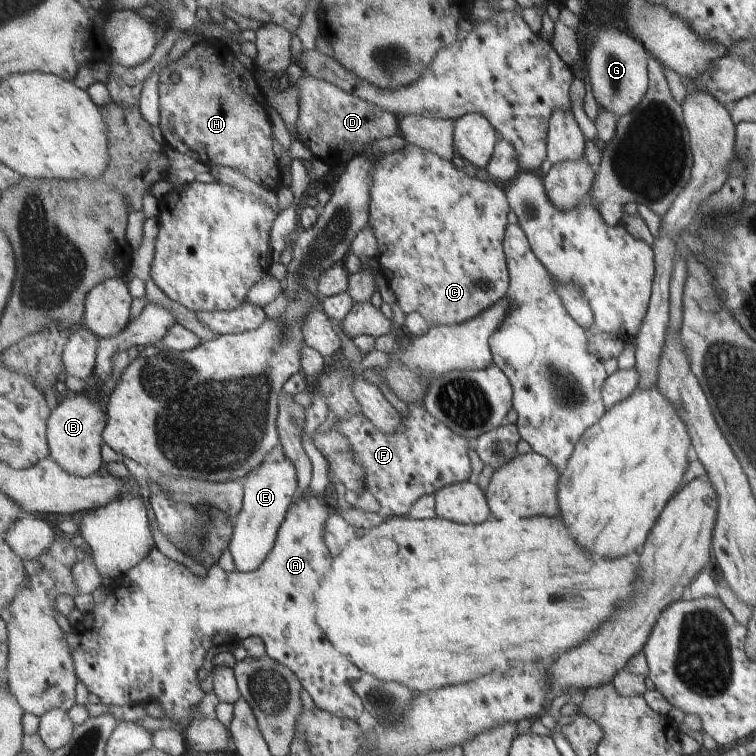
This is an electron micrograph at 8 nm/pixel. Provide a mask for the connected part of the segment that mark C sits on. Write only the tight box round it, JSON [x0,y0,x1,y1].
[370,143,512,327]

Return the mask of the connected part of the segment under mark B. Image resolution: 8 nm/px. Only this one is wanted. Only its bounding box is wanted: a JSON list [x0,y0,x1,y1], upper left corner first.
[47,393,108,477]

